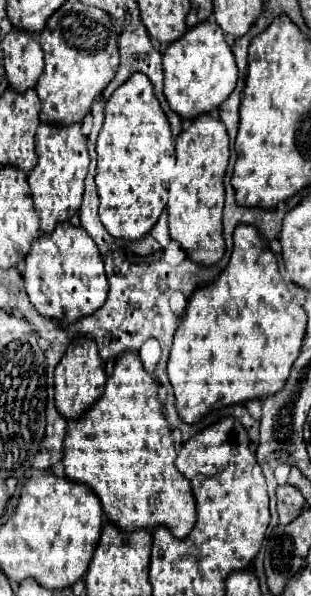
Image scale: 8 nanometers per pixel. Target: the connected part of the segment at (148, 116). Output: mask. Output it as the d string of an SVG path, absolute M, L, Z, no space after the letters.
M132 74L120 88L114 90L112 98L108 100L106 104L106 110L104 110L104 124L102 124L102 130L100 130L100 136L98 136L98 142L96 142L96 150L98 150L98 170L96 170L96 186L98 186L98 196L100 196L100 220L104 224L104 228L114 236L114 238L124 238L124 240L138 240L142 236L146 236L150 232L150 228L158 222L158 216L162 214L164 210L168 211L168 200L170 200L170 184L174 180L174 172L176 172L176 138L173 137L170 132L170 124L168 124L168 118L164 114L164 110L160 108L160 102L156 100L154 96L154 90L152 90L152 84L148 82L148 76L146 74Z

